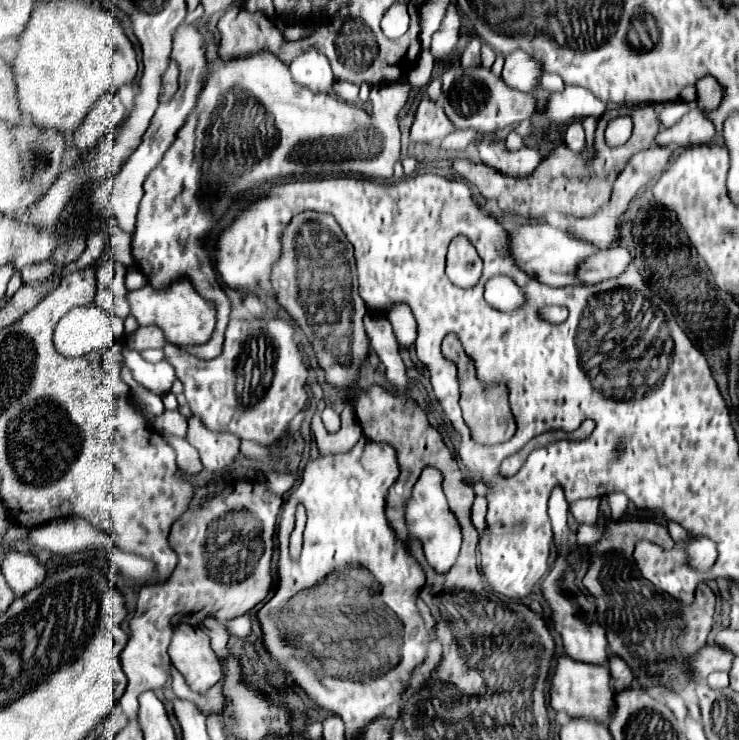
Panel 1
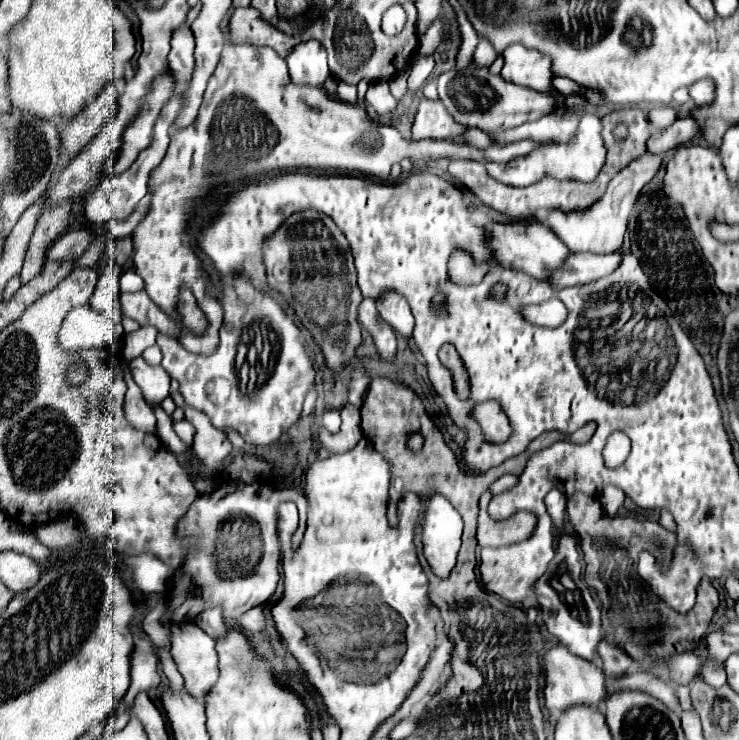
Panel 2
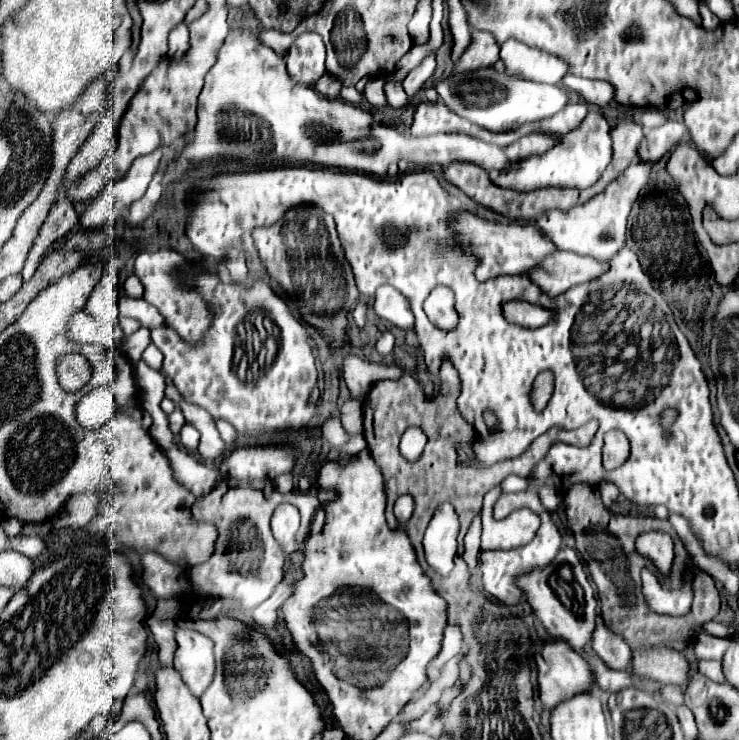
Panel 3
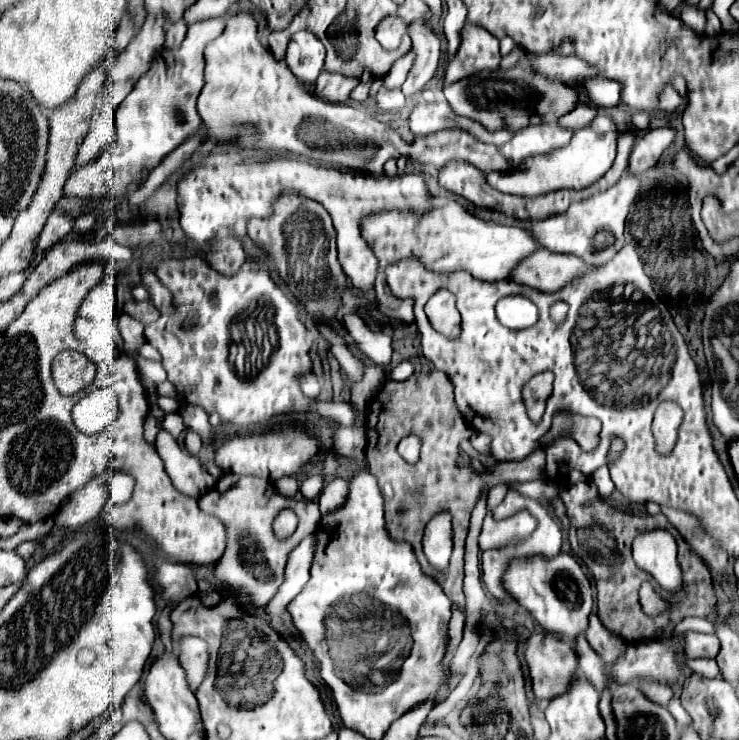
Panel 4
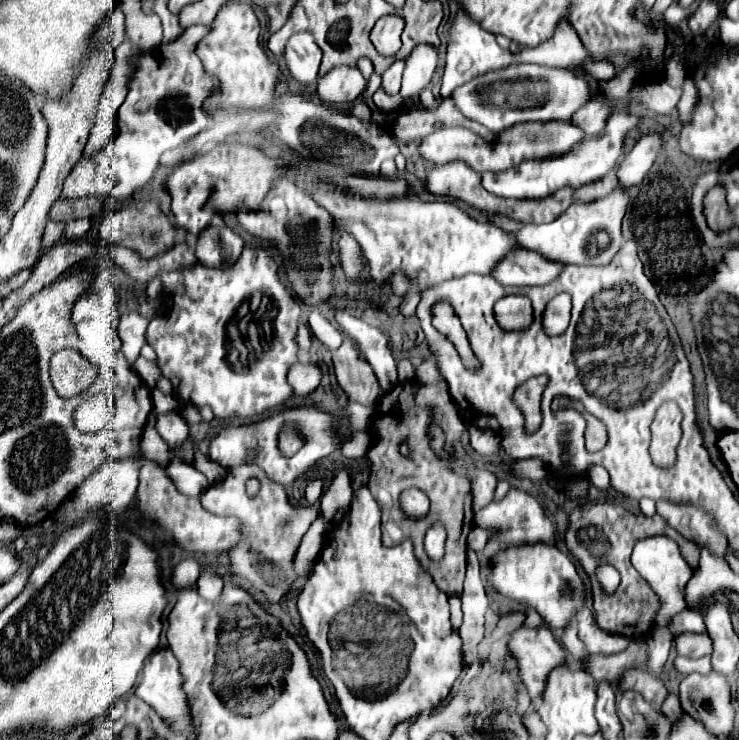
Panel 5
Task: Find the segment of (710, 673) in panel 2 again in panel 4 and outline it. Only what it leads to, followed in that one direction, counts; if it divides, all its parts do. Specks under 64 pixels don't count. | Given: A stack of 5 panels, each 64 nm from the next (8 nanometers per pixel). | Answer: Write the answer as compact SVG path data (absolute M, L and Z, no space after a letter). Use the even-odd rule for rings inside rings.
M690 660L688 666L706 678L720 678L720 668L716 660Z

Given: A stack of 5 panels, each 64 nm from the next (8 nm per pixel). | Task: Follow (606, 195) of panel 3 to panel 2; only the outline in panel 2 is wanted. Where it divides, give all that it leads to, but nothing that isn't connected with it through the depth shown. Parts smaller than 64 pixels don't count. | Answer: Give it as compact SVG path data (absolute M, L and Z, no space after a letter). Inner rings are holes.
M652 152L634 158L626 168L622 168L622 172L618 172L612 178L606 194L592 208L588 208L586 212L570 212L570 214L554 210L548 218L548 226L566 242L566 246L572 252L592 252L592 254L616 252L622 246L628 216L634 208L638 194L658 174L662 160L664 160L662 154L652 154Z

